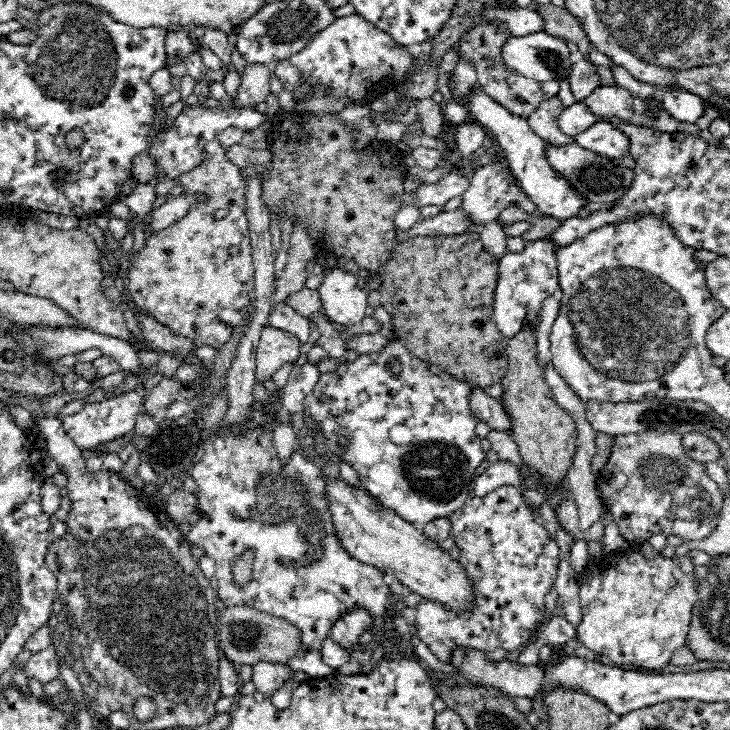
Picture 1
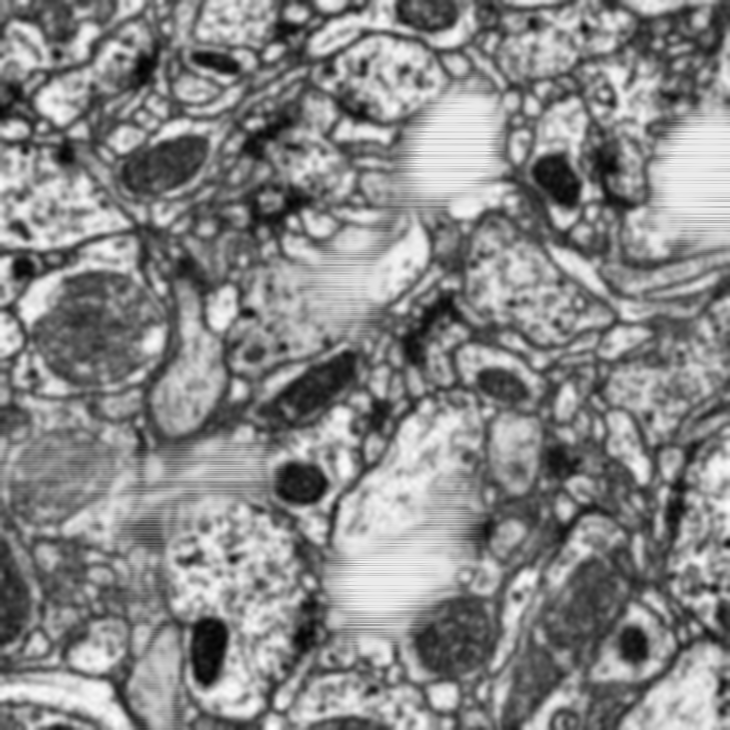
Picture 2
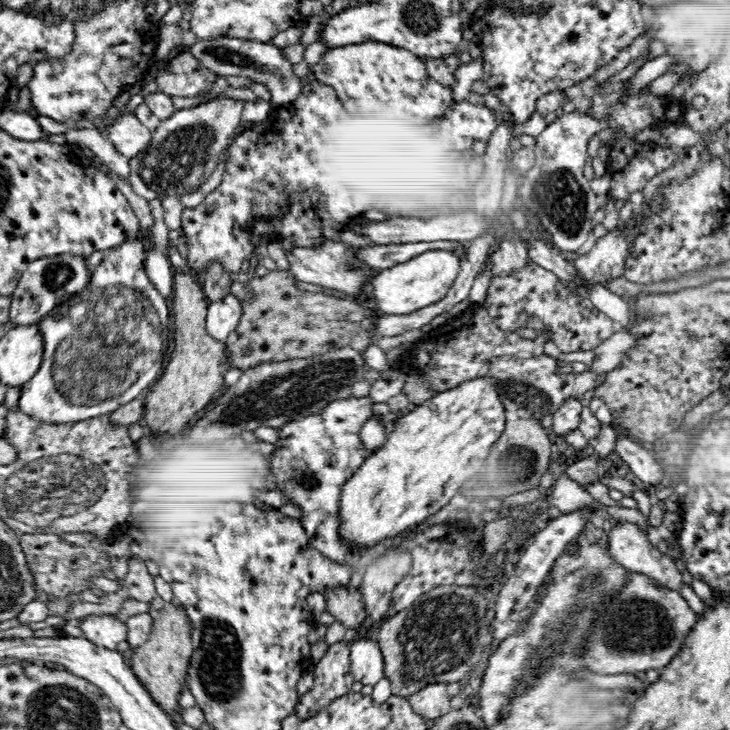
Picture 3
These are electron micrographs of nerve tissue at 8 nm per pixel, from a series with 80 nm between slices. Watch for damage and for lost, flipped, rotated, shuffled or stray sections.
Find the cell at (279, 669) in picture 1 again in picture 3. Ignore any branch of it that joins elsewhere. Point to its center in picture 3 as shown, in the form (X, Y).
(431, 701)

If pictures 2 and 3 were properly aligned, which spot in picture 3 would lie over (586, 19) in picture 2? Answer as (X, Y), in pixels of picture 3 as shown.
(584, 27)

